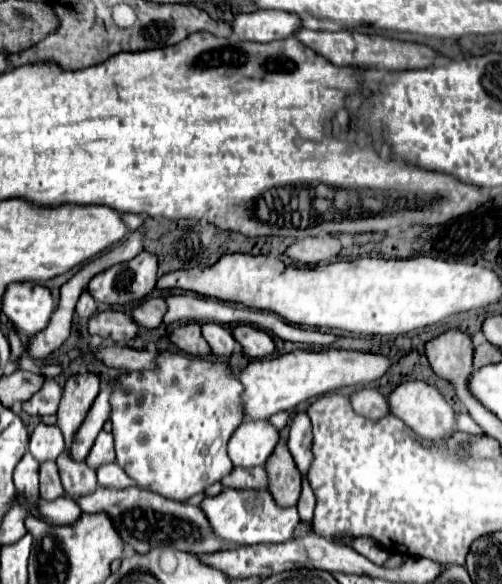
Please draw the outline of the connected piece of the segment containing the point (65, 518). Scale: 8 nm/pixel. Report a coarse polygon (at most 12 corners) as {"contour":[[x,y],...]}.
{"contour":[[68,496],[52,504],[40,498],[40,518],[48,524],[72,524],[80,506]]}

